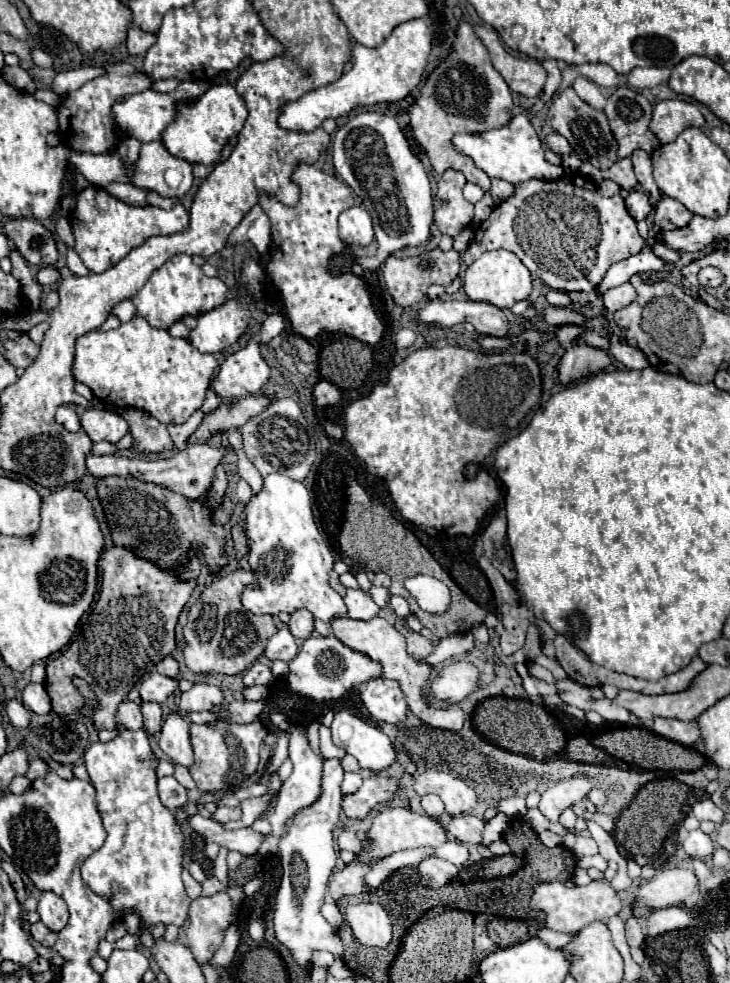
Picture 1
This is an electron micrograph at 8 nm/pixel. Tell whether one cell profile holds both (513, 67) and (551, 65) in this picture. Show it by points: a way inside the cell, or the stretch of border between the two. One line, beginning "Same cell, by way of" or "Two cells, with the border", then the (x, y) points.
Two cells, with the border (534, 100), (538, 98), (542, 93), (544, 85), (547, 80), (547, 71), (545, 71), (545, 68), (543, 67), (541, 62)

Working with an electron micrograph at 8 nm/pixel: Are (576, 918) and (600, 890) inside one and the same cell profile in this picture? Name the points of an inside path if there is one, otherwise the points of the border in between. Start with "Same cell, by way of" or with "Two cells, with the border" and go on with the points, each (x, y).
Same cell, by way of (586, 906)

